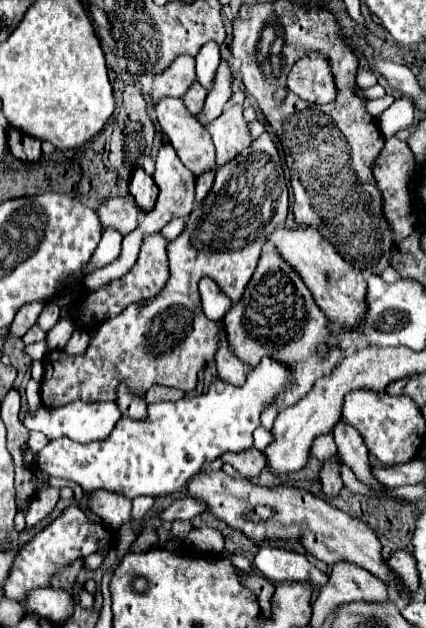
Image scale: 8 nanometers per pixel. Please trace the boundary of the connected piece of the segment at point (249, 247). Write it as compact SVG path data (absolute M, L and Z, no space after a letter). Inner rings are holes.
M263 133L259 139L253 141L253 145L237 155L233 161L229 161L225 167L217 171L217 179L213 183L213 189L205 197L205 203L199 203L193 213L187 217L185 231L169 243L169 267L171 277L161 291L159 297L151 299L149 303L135 303L123 309L113 319L99 325L97 333L91 335L89 347L81 355L69 355L61 349L49 351L43 357L45 375L41 381L41 401L45 407L61 407L71 401L115 401L117 399L117 387L119 383L127 383L129 391L133 395L143 395L153 385L165 385L165 387L177 387L183 391L193 391L199 381L199 371L207 365L207 361L213 361L219 347L217 336L221 331L220 323L210 321L203 313L197 283L201 277L211 277L217 281L223 293L237 303L243 297L243 291L257 267L261 247L265 243L265 235L273 231L273 227L279 227L285 223L289 209L287 201L287 185L283 175L283 165L279 151L271 139L269 133Z

